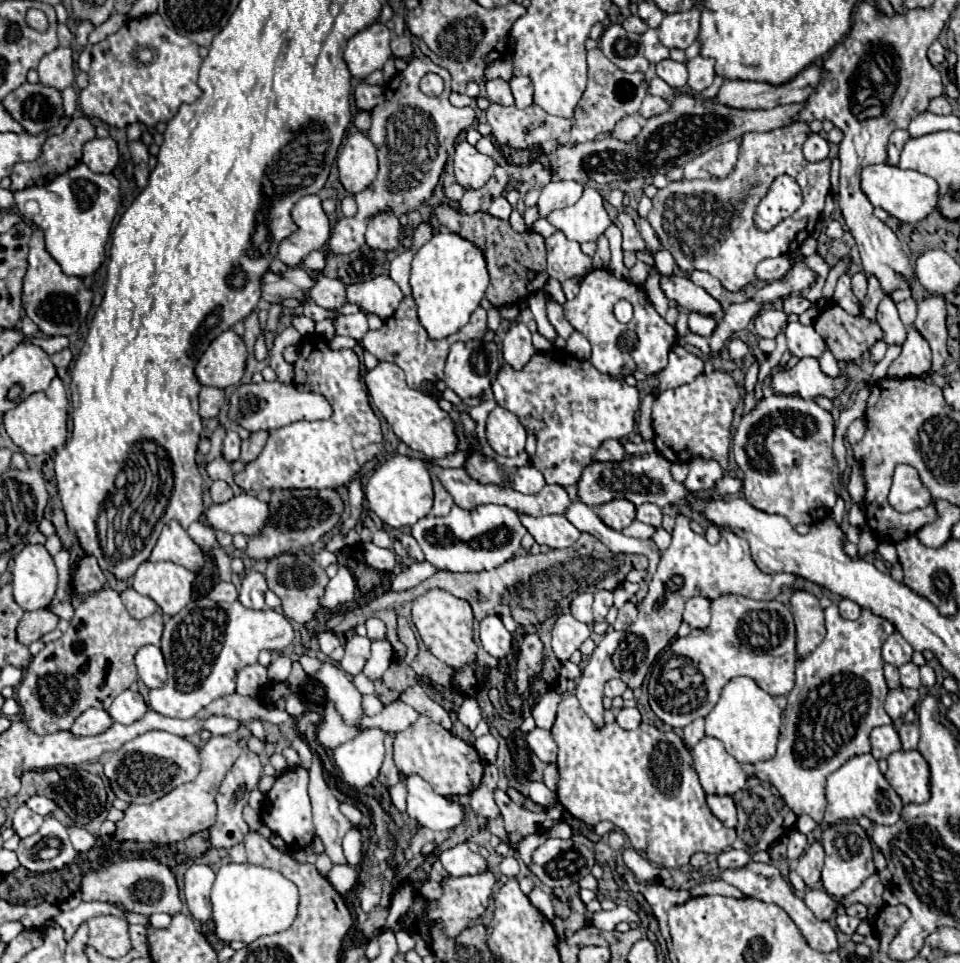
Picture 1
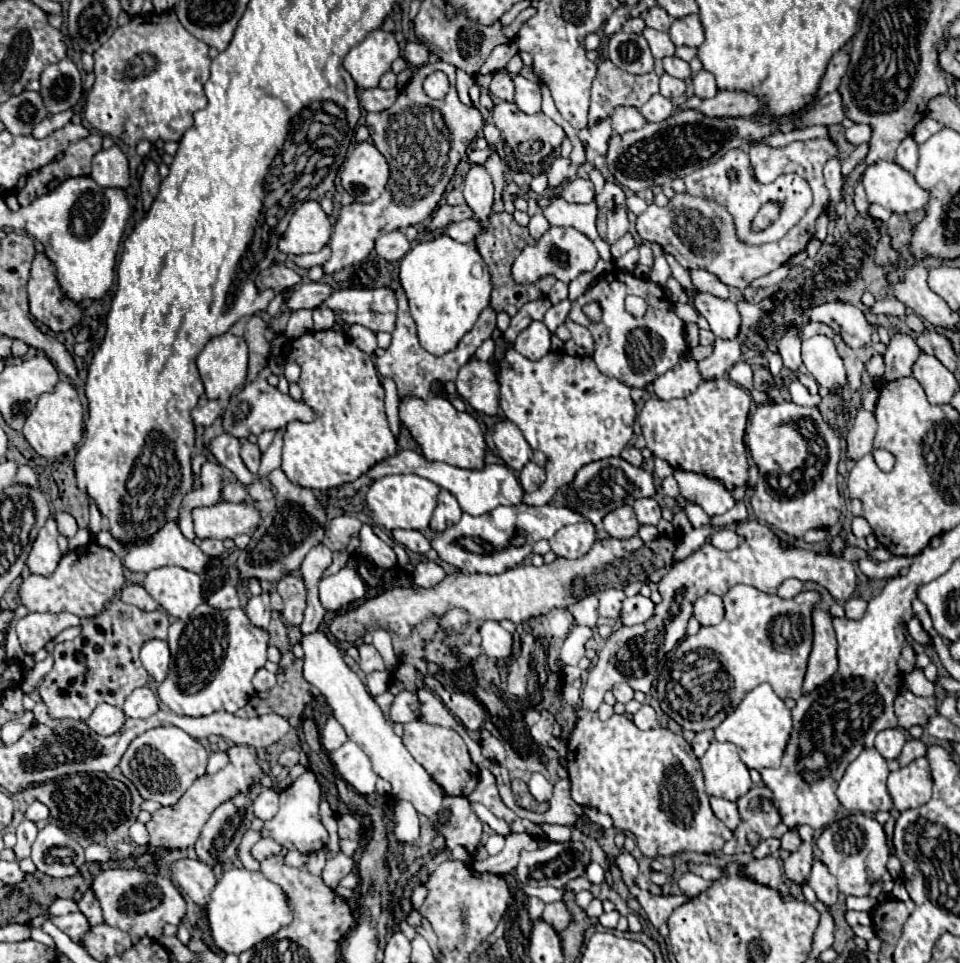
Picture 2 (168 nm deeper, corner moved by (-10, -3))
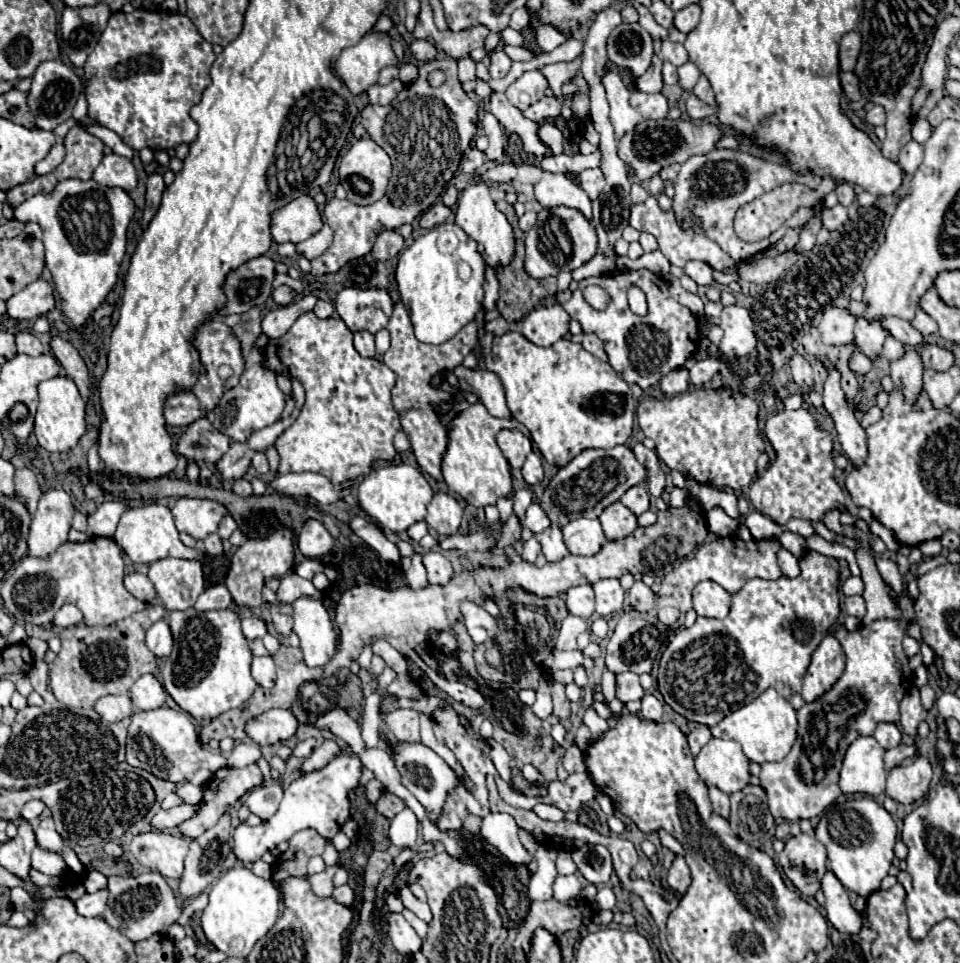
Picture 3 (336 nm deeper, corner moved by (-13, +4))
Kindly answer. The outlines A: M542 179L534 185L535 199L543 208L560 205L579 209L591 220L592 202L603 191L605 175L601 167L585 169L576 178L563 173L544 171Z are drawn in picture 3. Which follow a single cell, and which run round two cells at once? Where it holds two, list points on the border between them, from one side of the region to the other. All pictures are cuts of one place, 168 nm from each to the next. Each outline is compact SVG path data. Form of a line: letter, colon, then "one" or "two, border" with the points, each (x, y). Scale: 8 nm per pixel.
A: two, border (575, 178), (575, 181), (587, 194), (591, 202)

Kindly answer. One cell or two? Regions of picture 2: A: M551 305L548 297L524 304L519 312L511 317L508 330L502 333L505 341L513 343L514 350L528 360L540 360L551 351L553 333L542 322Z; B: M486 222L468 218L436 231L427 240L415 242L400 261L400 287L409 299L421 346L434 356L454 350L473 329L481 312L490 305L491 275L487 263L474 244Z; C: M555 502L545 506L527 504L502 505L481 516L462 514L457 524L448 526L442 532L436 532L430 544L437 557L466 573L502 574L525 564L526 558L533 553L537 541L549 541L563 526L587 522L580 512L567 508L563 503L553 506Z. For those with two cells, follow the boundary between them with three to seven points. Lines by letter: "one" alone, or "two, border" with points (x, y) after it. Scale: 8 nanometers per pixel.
A: two, border (541, 321), (532, 321), (516, 336), (513, 343)
B: two, border (434, 235), (448, 235), (463, 243), (473, 243)
C: one

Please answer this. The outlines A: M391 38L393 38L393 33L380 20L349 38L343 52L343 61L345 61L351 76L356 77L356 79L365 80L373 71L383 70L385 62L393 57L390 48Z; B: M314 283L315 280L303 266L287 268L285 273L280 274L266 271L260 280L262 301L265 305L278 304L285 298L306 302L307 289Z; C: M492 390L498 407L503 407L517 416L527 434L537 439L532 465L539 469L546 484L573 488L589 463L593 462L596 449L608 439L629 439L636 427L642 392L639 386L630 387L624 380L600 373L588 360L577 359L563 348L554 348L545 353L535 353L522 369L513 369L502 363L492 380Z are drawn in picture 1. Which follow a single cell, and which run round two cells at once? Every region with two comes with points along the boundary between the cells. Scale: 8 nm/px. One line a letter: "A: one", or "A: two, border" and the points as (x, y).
A: one
B: one
C: one

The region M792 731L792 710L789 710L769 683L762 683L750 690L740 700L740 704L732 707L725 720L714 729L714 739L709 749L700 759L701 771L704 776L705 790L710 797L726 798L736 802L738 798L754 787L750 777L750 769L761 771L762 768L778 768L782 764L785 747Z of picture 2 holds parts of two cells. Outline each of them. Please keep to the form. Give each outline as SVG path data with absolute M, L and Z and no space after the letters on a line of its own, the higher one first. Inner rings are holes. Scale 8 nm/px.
M762 683L750 690L747 695L740 700L740 704L732 707L732 711L725 717L725 720L714 729L714 739L718 742L732 742L738 749L741 761L745 763L747 769L761 771L762 768L778 768L782 764L785 747L792 731L792 710L789 710L769 683Z
M713 739L700 759L705 790L710 797L736 802L754 787L750 769L741 761L737 746L732 742Z

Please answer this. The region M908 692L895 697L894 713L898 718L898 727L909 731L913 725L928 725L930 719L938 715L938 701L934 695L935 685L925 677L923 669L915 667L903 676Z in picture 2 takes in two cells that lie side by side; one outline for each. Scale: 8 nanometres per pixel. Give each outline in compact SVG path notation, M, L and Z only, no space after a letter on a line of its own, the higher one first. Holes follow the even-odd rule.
M915 667L913 671L903 676L906 680L908 690L915 696L930 697L935 696L935 685L925 677L923 669Z
M910 691L898 694L894 701L898 727L907 732L913 725L927 726L930 719L938 715L938 705L935 696L915 696Z

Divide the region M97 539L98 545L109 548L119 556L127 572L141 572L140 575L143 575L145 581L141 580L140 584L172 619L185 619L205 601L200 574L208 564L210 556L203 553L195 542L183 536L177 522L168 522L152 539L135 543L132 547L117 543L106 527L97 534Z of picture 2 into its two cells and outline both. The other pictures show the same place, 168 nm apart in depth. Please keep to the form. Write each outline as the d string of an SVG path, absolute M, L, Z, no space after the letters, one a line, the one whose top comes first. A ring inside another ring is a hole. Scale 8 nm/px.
M168 522L165 524L165 527L161 528L160 532L152 536L152 539L135 543L132 547L124 547L120 543L117 543L117 540L113 539L113 536L110 536L110 532L106 527L97 534L97 539L98 545L109 548L109 550L119 556L127 572L133 570L133 572L141 572L140 575L164 566L179 566L185 568L185 570L189 570L189 572L201 574L210 559L210 556L203 553L200 546L197 546L195 542L183 536L177 522Z
M164 566L143 574L140 584L172 619L185 619L203 603L202 577L179 566Z

